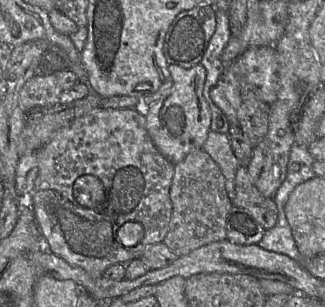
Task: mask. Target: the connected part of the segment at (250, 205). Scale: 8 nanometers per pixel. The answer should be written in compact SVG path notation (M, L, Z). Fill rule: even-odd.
M240 166L235 176L236 195L233 206L247 209L265 230L277 223L278 209L273 198L265 197L253 184L248 168Z

